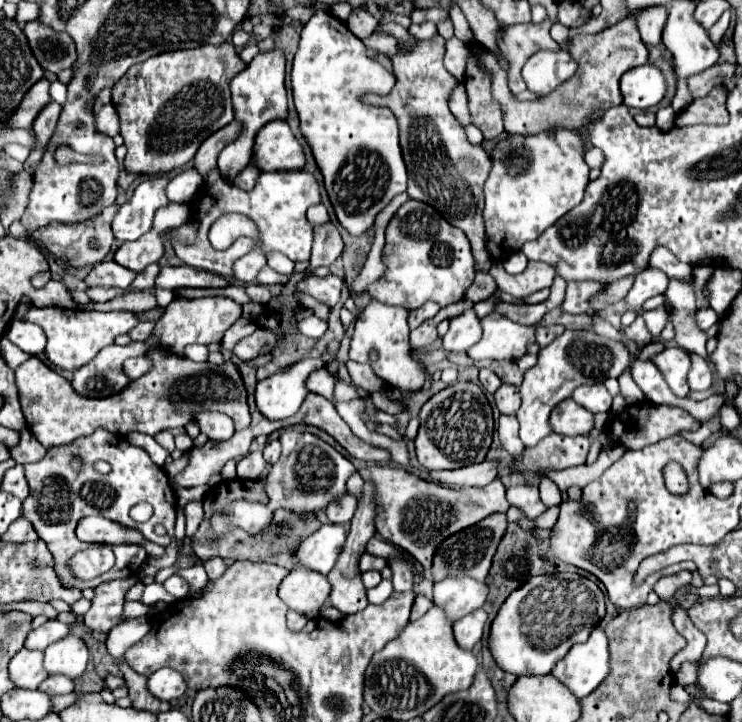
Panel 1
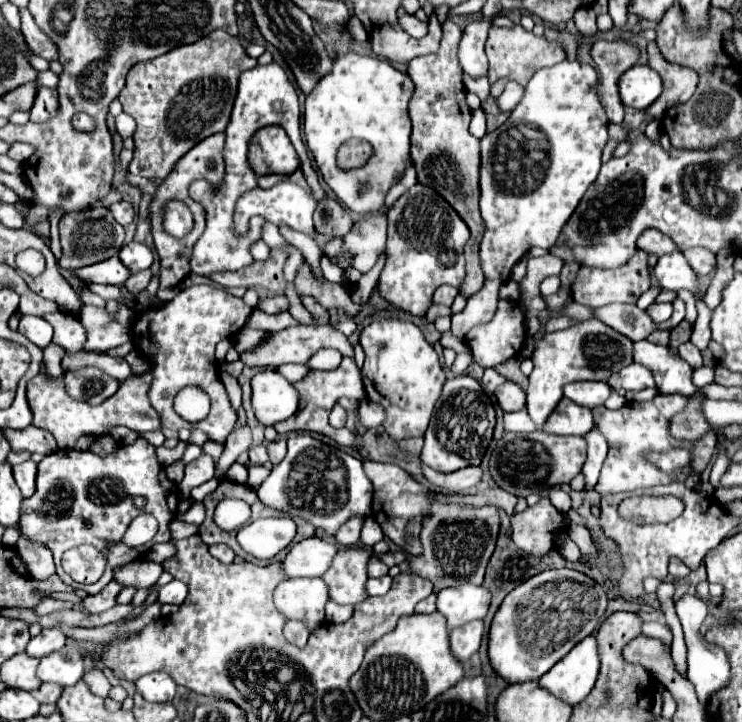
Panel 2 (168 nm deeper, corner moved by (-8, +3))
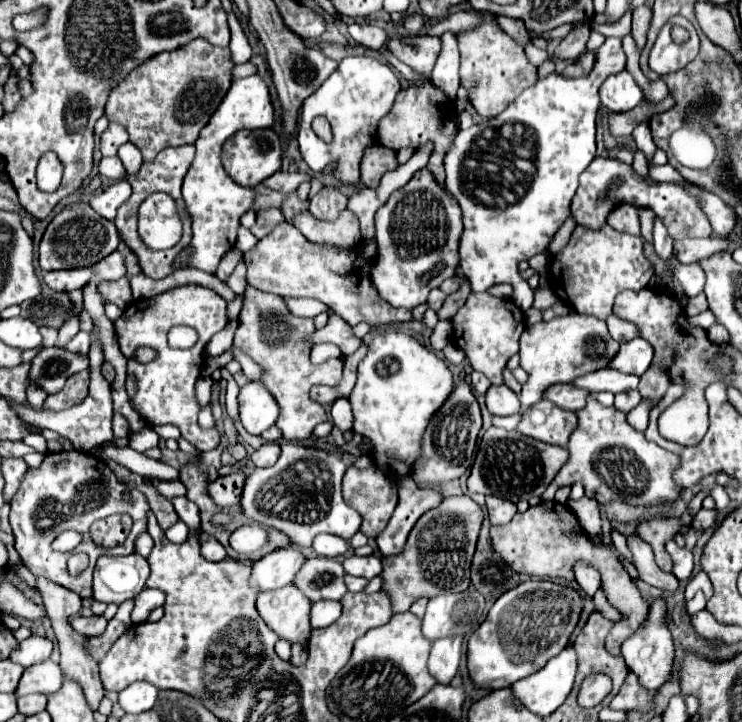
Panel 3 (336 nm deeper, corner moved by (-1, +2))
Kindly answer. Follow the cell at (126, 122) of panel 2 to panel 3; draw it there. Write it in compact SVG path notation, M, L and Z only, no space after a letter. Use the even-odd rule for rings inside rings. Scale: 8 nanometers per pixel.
M110 124L106 132L100 136L100 152L102 156L116 156L118 148L128 142L126 130L120 124Z

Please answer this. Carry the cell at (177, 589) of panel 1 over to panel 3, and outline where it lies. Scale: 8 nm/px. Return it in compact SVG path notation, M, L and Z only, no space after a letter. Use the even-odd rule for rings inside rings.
M144 588L136 598L134 598L134 610L132 610L132 622L134 624L142 624L148 620L150 612L158 606L164 604L164 598L162 592L158 590L150 590L150 588Z

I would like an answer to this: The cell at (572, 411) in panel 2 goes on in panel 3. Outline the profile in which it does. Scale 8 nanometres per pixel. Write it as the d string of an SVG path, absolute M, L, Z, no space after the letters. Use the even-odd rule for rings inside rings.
M540 400L538 404L522 412L518 432L544 444L566 446L576 424L578 420L574 412L562 410L548 400Z

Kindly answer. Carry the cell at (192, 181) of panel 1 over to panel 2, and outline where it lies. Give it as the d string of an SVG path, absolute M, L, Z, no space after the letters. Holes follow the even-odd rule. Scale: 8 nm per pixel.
M271 61L269 65L257 65L239 77L239 93L237 93L237 99L233 105L229 127L225 129L225 133L227 133L225 149L223 149L225 171L227 171L225 183L221 187L213 187L205 181L193 181L189 187L189 197L199 201L207 211L207 231L197 241L197 245L193 249L193 257L191 257L191 269L197 275L209 275L213 271L239 271L255 261L251 255L251 245L255 245L262 238L262 226L266 220L260 216L253 216L249 221L249 235L237 239L233 235L233 209L235 209L235 201L239 199L239 195L257 187L255 171L249 167L247 147L249 147L249 141L255 135L255 131L259 131L261 127L267 127L267 125L281 125L287 131L293 147L299 153L303 169L309 175L311 161L307 159L307 147L299 135L297 91L291 85L291 81L287 79L287 73L283 71L283 67L275 61Z

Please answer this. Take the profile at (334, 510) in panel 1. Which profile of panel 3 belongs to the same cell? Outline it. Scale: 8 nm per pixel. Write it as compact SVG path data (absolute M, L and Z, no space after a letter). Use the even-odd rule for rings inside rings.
M318 534L318 536L314 538L312 550L314 550L318 556L334 558L334 556L340 556L340 554L348 552L350 546L348 546L346 540L338 538L338 536L332 536L332 534Z

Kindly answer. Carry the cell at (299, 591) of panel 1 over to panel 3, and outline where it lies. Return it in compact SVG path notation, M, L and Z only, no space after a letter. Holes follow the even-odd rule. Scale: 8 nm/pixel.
M292 584L258 596L258 614L282 640L288 640L290 644L306 646L312 630L310 606L312 602Z

